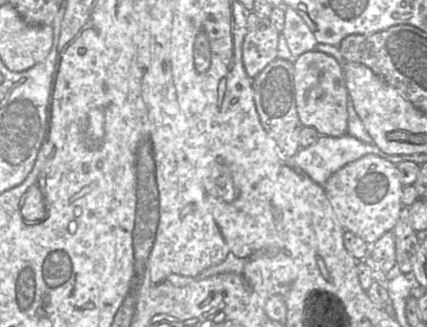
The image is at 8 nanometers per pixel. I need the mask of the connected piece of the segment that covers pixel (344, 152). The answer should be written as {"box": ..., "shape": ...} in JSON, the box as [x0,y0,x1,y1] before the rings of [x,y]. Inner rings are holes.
{"box":[292,134,406,185],"shape":[[[345,134],[340,137],[319,135],[316,142],[300,148],[292,160],[314,182],[324,185],[341,167],[368,154],[379,156],[395,165],[403,162],[403,157],[406,157],[386,154],[374,144],[364,143]]]}

